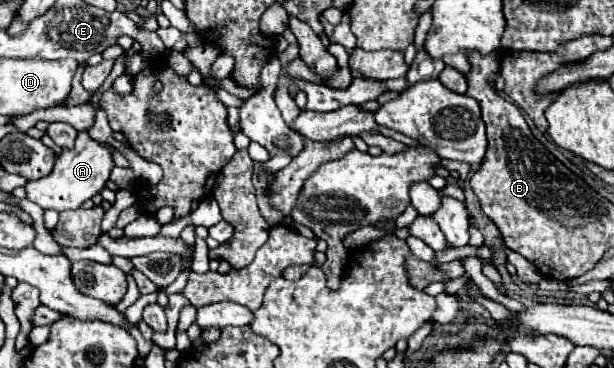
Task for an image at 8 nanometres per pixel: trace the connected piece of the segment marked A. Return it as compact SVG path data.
M81 131L77 135L75 147L65 149L57 161L53 171L37 181L29 181L25 185L27 199L37 203L41 209L55 209L55 211L65 211L65 209L79 209L85 199L91 199L95 193L99 193L105 187L105 181L109 179L109 173L113 169L113 159L111 153L101 147L97 141L93 141L89 134Z

